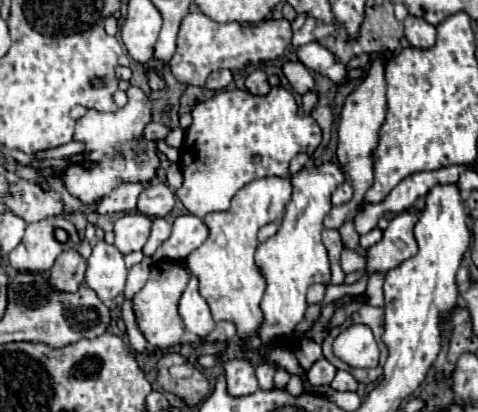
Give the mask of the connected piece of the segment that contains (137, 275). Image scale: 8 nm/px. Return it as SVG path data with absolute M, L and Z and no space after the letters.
M144 258L140 264L130 268L128 282L126 282L126 288L124 288L124 298L132 298L144 286L148 272L150 272L150 264L152 264L152 258Z

